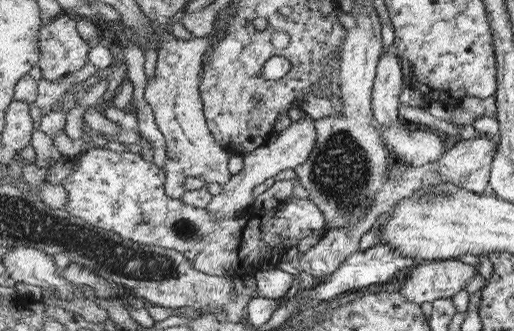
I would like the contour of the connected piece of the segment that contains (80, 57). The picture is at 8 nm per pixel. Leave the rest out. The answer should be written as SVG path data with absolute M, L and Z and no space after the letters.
M59 16L41 31L43 77L59 82L67 74L83 70L91 60L91 46L79 32L79 16Z

